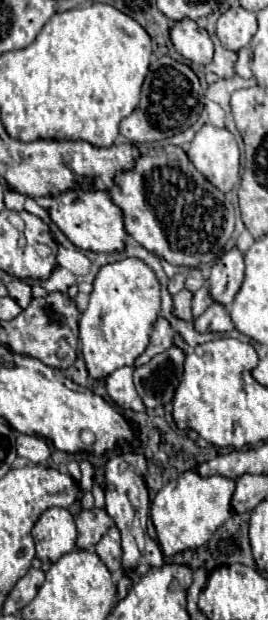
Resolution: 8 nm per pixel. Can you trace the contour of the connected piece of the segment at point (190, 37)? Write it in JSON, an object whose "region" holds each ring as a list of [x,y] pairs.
{"region":[[[184,19],[174,23],[170,29],[170,39],[176,51],[198,65],[208,65],[214,57],[214,45],[206,29],[202,29],[196,21]]]}

